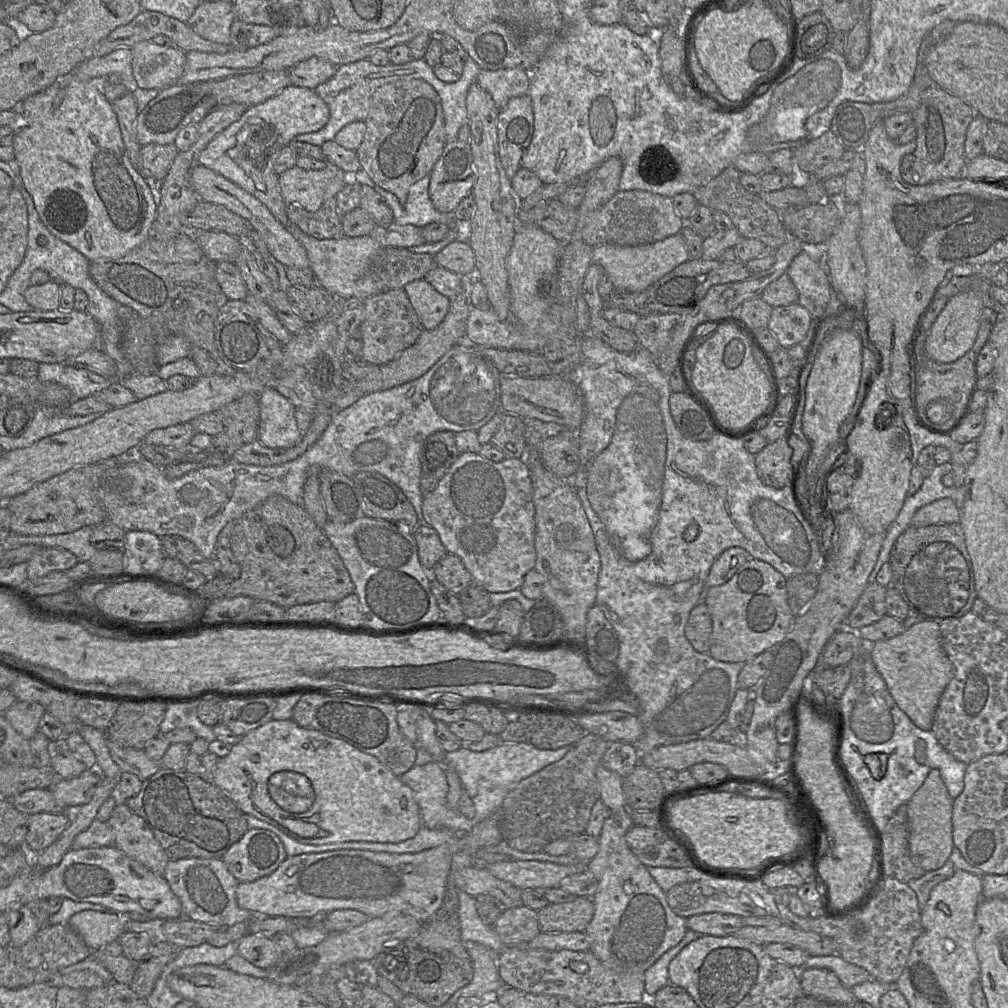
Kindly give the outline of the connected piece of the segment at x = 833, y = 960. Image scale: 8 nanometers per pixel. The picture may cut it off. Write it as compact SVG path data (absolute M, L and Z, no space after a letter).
M838 954L827 956L810 956L801 969L827 969L836 974L842 985L848 989L865 981L875 980L864 968L850 964Z

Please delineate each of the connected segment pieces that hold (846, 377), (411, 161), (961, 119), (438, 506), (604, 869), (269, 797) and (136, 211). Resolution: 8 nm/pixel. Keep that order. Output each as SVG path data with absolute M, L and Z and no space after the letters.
M835 328L828 332L815 356L806 386L802 431L810 443L805 461L806 475L816 475L827 448L839 440L839 428L855 402L862 372L862 343L852 330Z
M398 79L377 88L370 97L365 119L366 132L355 151L361 168L379 187L395 194L401 203L407 200L409 188L428 174L441 156L446 144L445 121L440 97L435 89L421 79Z
M933 83L924 90L918 106L911 114L916 127L916 149L910 167L902 172L902 179L910 185L920 186L964 175L967 162L964 142L967 128L976 115L973 108L961 98Z
M461 453L446 475L439 481L436 488L422 502L424 523L439 535L447 553L458 556L472 576L472 583L488 593L511 592L518 590L523 584L526 574L534 569L536 564L535 548L535 507L533 503L533 486L530 471L524 458L504 458L500 462L491 461L479 453Z
M599 764L596 769L599 798L607 807L607 817L598 837L599 851L587 862L587 871L598 881L592 897L594 916L585 933L590 941L590 952L607 968L620 973L644 973L666 951L680 943L687 932L687 919L676 915L668 905L666 893L658 886L643 865L632 853L625 839L626 833L634 825L632 810L622 788L623 778L618 773Z
M272 719L245 734L237 744L231 746L226 756L219 758L212 772L208 774L208 778L215 786L224 791L244 814L267 822L291 839L306 845L323 845L349 841L399 843L413 838L422 827L419 805L414 799L412 790L376 757L358 750L343 740L330 737L317 730L301 727L293 719Z
M74 74L60 77L46 89L22 100L17 110L22 116L22 126L13 133L14 160L18 165L23 185L33 198L41 221L54 236L93 262L121 258L152 235L152 227L159 205L159 189L155 189L154 184L147 180L131 163L121 136L117 115L112 108L112 103L103 94L97 80L81 79Z

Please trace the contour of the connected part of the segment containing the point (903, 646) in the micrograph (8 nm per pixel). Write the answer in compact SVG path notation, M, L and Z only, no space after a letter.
M931 621L916 623L896 637L872 643L870 652L899 708L918 728L932 730L940 696L954 675L953 665L942 647L940 626Z

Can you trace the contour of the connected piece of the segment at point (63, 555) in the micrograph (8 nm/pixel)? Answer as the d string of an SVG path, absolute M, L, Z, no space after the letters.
M42 548L27 562L27 579L38 579L52 571L66 571L77 563L77 557L68 550Z

